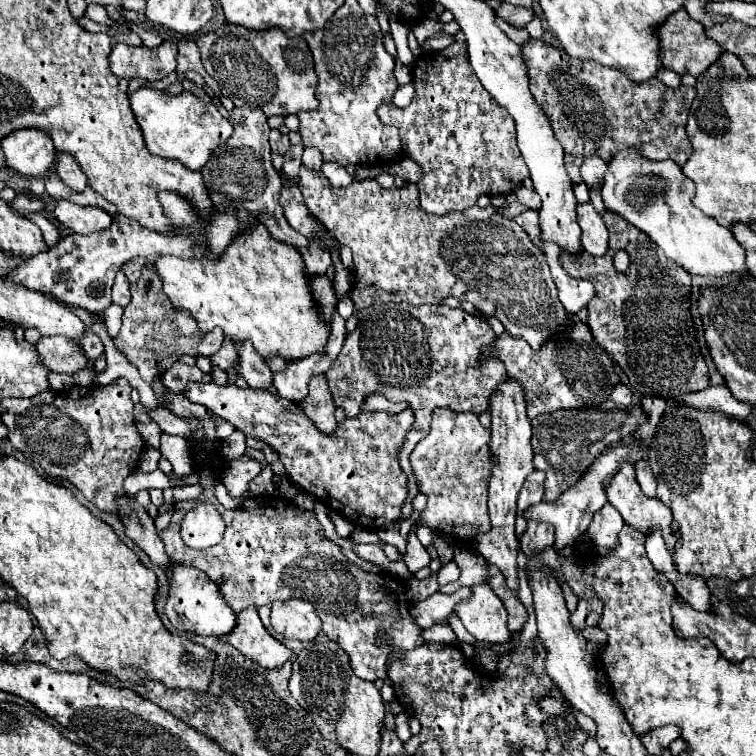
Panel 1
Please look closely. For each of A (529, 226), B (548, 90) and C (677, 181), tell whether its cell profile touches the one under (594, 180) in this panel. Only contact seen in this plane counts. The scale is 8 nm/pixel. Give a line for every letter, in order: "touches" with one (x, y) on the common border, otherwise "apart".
A: apart
B: touches (585, 158)
C: touches (605, 173)

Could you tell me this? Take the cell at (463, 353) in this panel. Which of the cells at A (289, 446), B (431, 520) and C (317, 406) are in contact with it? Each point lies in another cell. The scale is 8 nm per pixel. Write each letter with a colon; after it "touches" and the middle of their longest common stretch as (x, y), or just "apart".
A: touches (399, 463)
B: touches (427, 434)
C: touches (329, 391)

